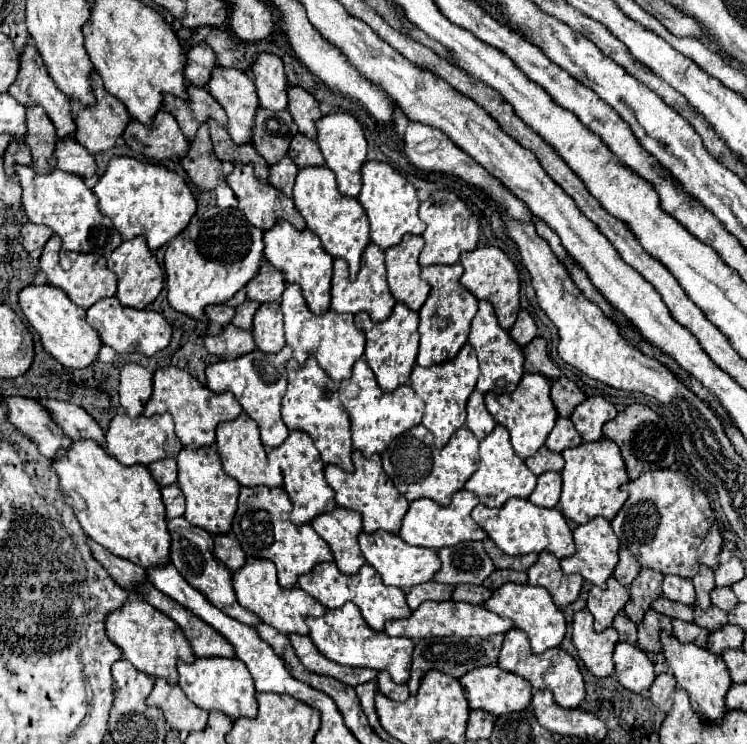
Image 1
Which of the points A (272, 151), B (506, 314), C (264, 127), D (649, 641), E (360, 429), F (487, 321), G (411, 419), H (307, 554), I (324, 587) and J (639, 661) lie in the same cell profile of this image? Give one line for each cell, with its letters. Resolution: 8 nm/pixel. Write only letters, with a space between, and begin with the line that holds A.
A C
B
D
E G
F
H
I
J

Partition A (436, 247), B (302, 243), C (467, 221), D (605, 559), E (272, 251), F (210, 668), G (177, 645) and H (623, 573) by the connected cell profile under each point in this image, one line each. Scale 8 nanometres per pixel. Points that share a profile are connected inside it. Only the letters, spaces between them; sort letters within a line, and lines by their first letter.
A C
B E
D
F
G
H

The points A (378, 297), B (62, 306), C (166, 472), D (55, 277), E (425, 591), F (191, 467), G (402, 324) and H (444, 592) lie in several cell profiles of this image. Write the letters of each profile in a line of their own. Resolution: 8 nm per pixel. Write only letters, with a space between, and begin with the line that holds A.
A
B
C
D
E H
F
G

